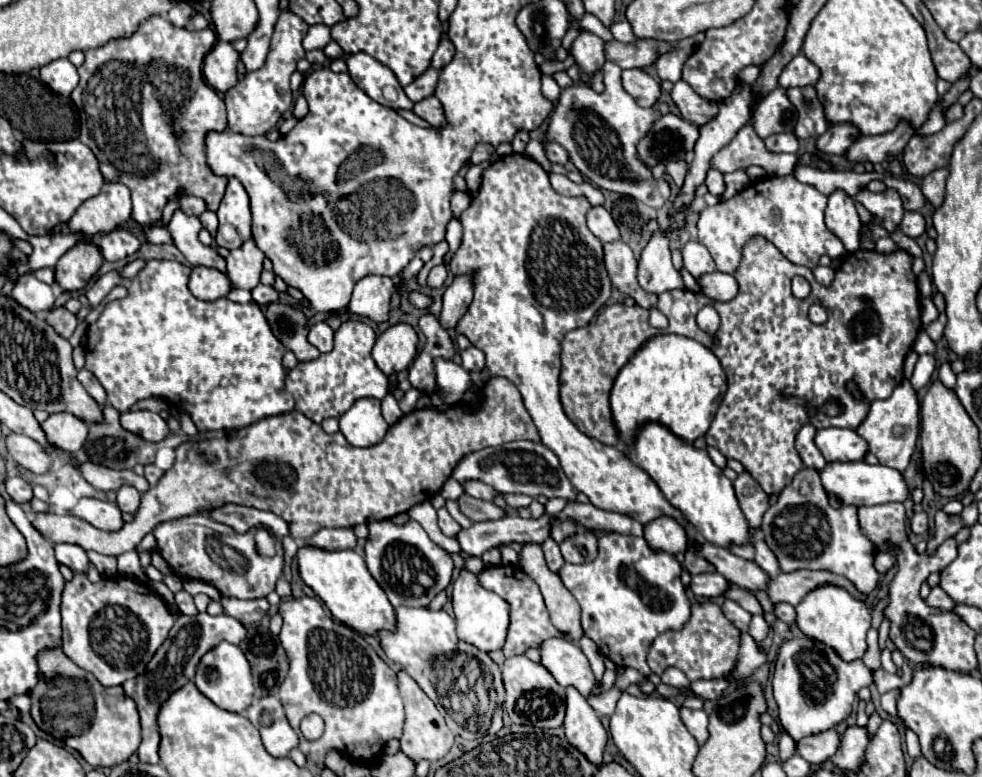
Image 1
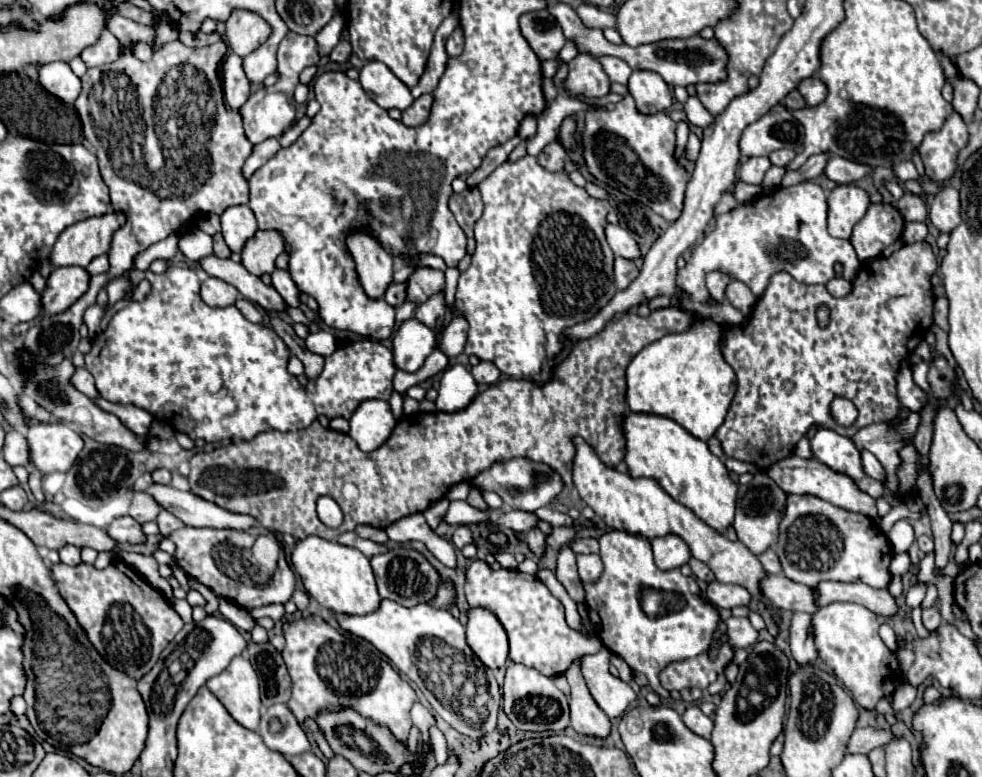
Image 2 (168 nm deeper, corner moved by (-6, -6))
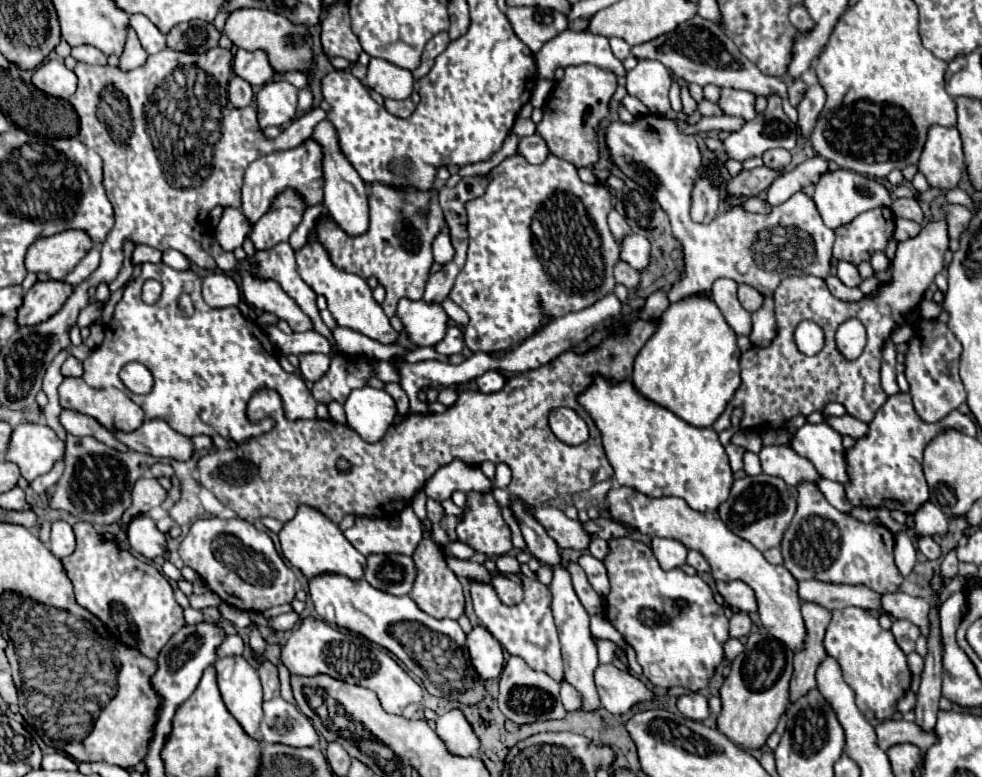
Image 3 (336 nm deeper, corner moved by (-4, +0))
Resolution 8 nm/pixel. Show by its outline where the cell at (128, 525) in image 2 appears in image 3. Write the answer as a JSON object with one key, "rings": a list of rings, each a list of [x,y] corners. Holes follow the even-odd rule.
{"rings":[[[139,517],[129,525],[131,549],[147,559],[163,557],[167,553],[167,537],[161,533],[151,517]]]}

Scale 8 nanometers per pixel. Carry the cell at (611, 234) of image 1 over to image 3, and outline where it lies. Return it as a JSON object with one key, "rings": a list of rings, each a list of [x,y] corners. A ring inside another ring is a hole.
{"rings":[[[627,235],[621,243],[621,259],[637,271],[647,269],[649,267],[649,241],[643,235]]]}

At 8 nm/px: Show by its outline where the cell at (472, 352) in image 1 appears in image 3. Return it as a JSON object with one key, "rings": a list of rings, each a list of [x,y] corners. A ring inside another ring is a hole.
{"rings":[[[489,371],[489,373],[483,373],[481,377],[477,377],[477,387],[481,393],[495,393],[495,391],[501,391],[505,385],[505,379],[501,373],[497,371]]]}

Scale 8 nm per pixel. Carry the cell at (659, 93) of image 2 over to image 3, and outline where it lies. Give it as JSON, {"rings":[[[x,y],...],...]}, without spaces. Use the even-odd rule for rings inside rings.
{"rings":[[[653,59],[639,61],[637,67],[627,73],[627,91],[629,91],[629,95],[637,97],[643,105],[647,105],[653,115],[665,115],[671,109],[669,97],[667,97],[669,87],[671,87],[671,73],[661,61],[653,61]]]}

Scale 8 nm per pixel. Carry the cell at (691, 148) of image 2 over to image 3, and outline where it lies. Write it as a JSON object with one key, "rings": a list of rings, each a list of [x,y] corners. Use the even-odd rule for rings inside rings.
{"rings":[[[687,83],[681,85],[681,101],[683,101],[683,111],[685,111],[685,113],[693,113],[693,111],[697,109],[695,99],[689,95],[689,87],[687,87]]]}

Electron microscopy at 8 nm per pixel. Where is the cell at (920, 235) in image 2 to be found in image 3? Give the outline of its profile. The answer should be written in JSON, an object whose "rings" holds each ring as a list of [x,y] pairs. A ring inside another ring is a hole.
{"rings":[[[897,219],[897,221],[895,221],[893,239],[895,239],[897,243],[899,243],[899,241],[907,241],[907,239],[915,237],[919,231],[921,231],[921,225],[919,225],[919,223],[909,221],[909,219]]]}

